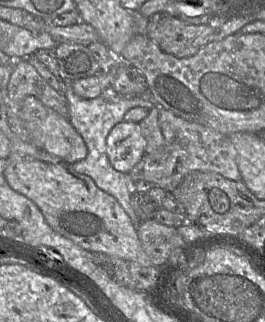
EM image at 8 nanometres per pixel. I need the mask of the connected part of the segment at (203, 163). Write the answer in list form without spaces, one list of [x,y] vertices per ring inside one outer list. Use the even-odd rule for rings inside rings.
[[[163,107],[159,111],[159,127],[164,144],[151,154],[145,153],[131,169],[128,174],[133,182],[148,181],[167,193],[172,193],[181,180],[192,171],[211,171],[233,181],[241,180],[236,163],[237,151],[227,135],[187,121]]]

